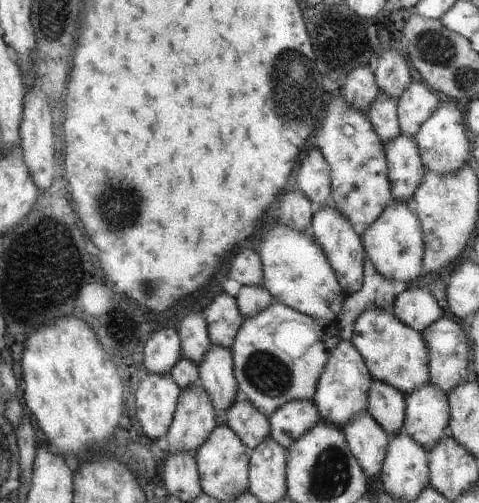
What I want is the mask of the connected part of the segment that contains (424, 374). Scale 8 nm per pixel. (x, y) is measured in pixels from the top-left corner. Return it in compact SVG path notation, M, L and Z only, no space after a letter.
M391 309L366 310L353 325L350 342L360 352L374 380L399 389L404 395L411 394L430 383L428 346L421 333L398 321Z

